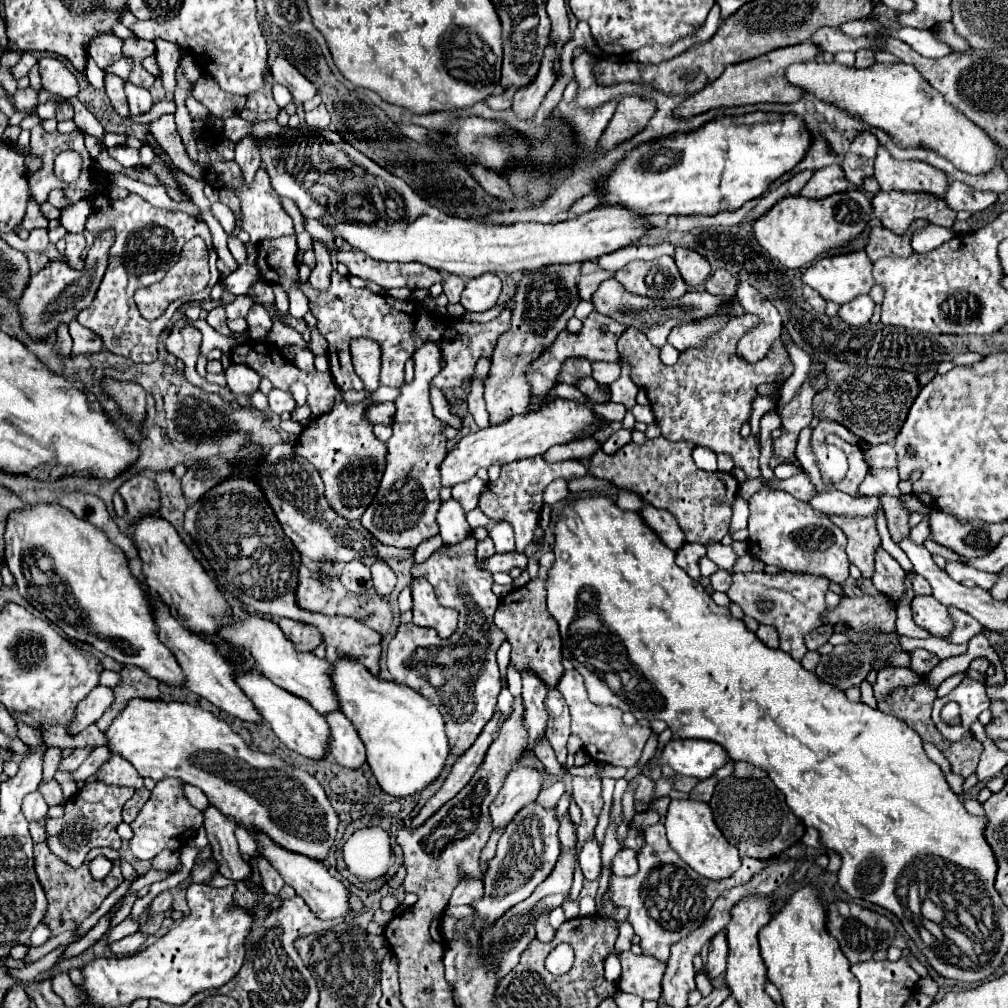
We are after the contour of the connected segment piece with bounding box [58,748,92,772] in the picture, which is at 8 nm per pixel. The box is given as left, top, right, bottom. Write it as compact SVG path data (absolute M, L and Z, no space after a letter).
M78 748L78 750L74 750L68 758L62 758L62 762L60 762L60 766L58 766L58 770L68 770L68 772L74 772L82 762L84 762L84 758L88 756L88 752L90 752L92 748Z

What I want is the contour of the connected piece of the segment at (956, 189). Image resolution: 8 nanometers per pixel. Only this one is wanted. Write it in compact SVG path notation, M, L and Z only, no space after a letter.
M948 180L948 192L944 192L946 204L956 212L960 212L960 210L970 210L970 212L984 210L990 204L994 204L996 198L998 198L996 192L974 190L972 186L958 182L958 180Z

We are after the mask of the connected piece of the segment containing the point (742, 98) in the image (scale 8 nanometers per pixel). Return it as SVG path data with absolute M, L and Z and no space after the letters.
M808 40L804 44L772 50L760 58L754 58L754 60L748 60L742 64L732 64L722 72L720 78L716 78L714 82L704 86L700 92L686 98L676 108L676 114L682 118L688 118L688 116L694 116L694 114L700 114L700 112L706 112L712 108L722 108L722 106L744 106L744 104L758 104L758 102L778 102L778 104L796 102L806 92L804 92L804 88L796 88L794 84L788 84L788 80L784 78L784 70L794 62L818 60L820 56L822 56L820 48L816 48L816 44L812 44Z

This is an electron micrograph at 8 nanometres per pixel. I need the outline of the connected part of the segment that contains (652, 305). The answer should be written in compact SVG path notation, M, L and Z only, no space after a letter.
M608 278L600 284L600 288L592 296L592 304L594 304L596 312L610 316L614 320L620 320L624 326L640 328L648 336L652 346L656 346L656 348L662 348L666 344L670 330L674 326L678 326L680 322L700 320L700 318L710 316L712 312L722 312L722 306L724 306L724 312L728 312L728 316L732 316L732 318L744 314L744 310L740 308L738 302L726 300L724 296L712 296L708 292L686 292L678 300L656 300L656 298L646 298L646 296L636 296L636 294L626 292L620 286L620 282L614 278Z

